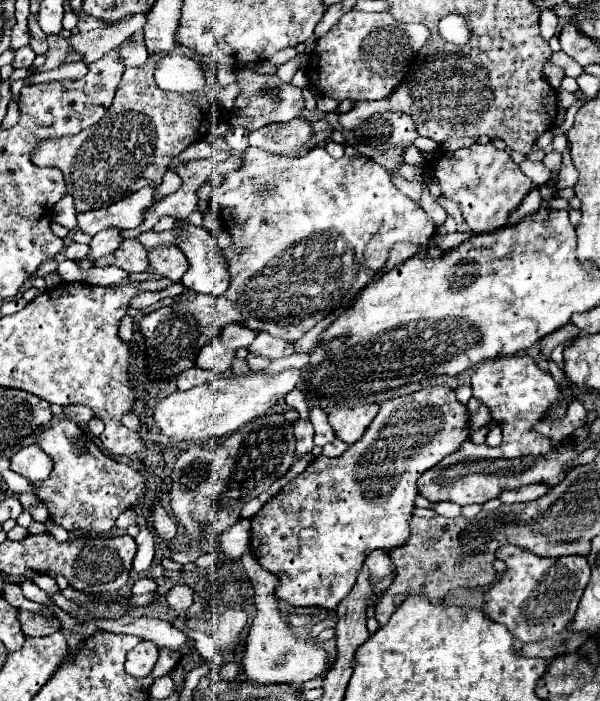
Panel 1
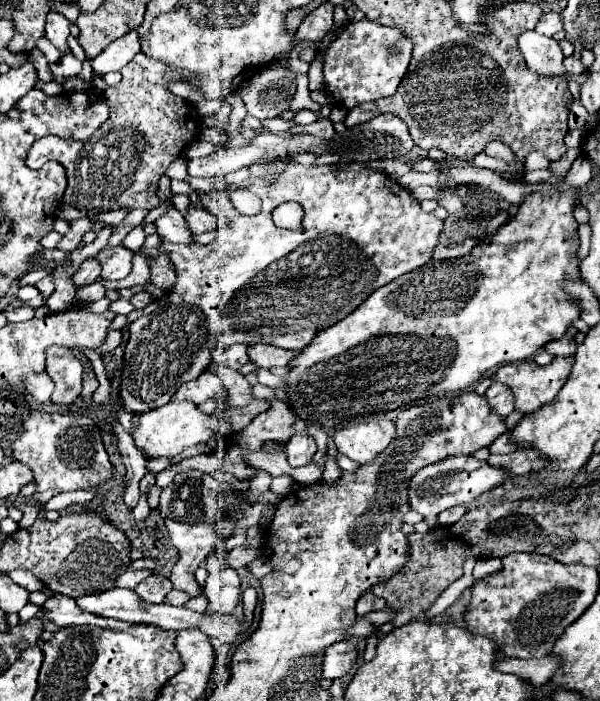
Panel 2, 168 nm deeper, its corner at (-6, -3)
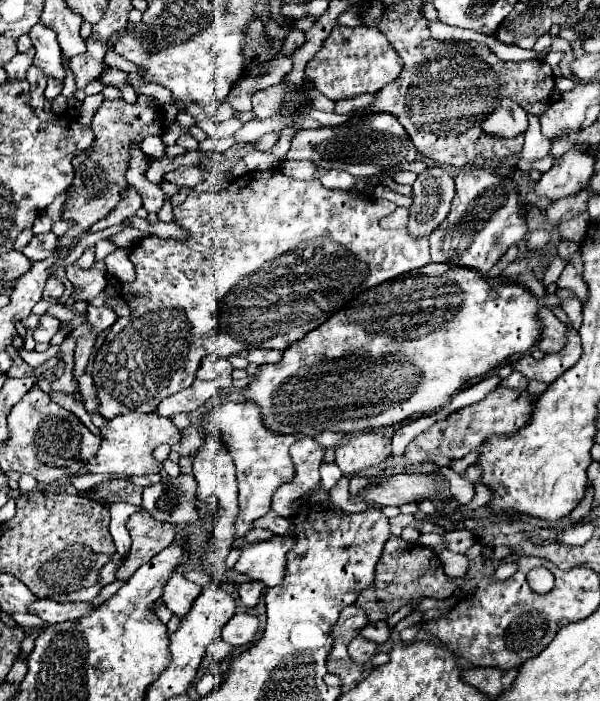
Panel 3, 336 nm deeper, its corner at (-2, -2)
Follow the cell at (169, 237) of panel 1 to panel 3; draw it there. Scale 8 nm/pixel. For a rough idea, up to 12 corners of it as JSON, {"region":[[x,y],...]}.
{"region":[[101,239],[95,245],[95,261],[103,261],[107,253],[117,249],[111,241]]}

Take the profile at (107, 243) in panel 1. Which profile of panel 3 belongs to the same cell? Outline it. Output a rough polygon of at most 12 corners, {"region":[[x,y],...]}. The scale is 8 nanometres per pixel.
{"region":[[55,277],[45,285],[43,299],[59,299],[65,287]]}

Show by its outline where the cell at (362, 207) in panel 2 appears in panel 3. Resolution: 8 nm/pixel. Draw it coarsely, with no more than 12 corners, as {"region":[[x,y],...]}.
{"region":[[251,171],[131,247],[97,411],[283,349],[431,261],[397,205]]}

